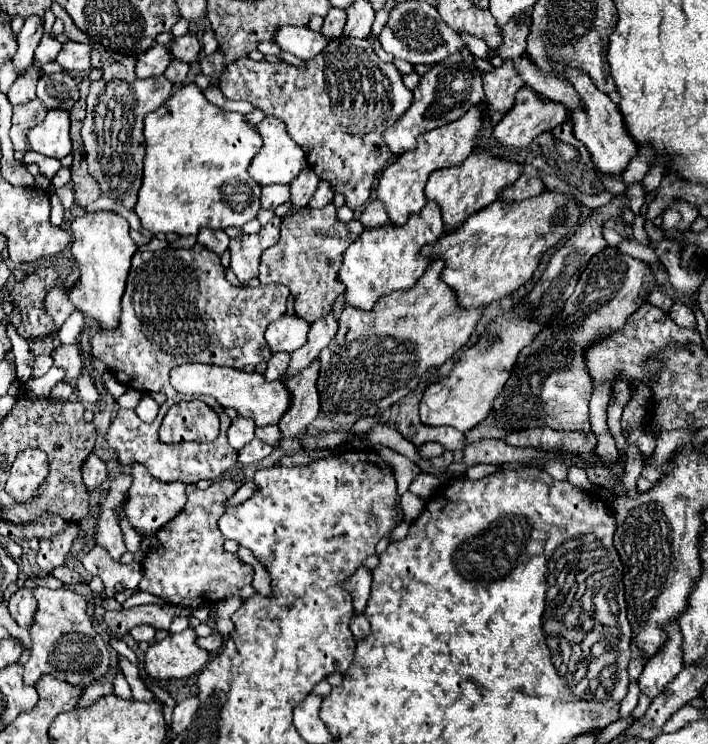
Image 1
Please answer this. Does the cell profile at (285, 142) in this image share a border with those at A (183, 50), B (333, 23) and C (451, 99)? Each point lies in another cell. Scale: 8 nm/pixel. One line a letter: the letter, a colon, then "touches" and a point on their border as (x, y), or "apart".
A: apart
B: apart
C: apart

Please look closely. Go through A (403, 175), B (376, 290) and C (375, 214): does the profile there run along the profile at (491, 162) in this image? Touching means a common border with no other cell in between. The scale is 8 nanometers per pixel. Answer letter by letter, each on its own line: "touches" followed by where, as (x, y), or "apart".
A: touches (443, 167)
B: touches (441, 212)
C: apart

